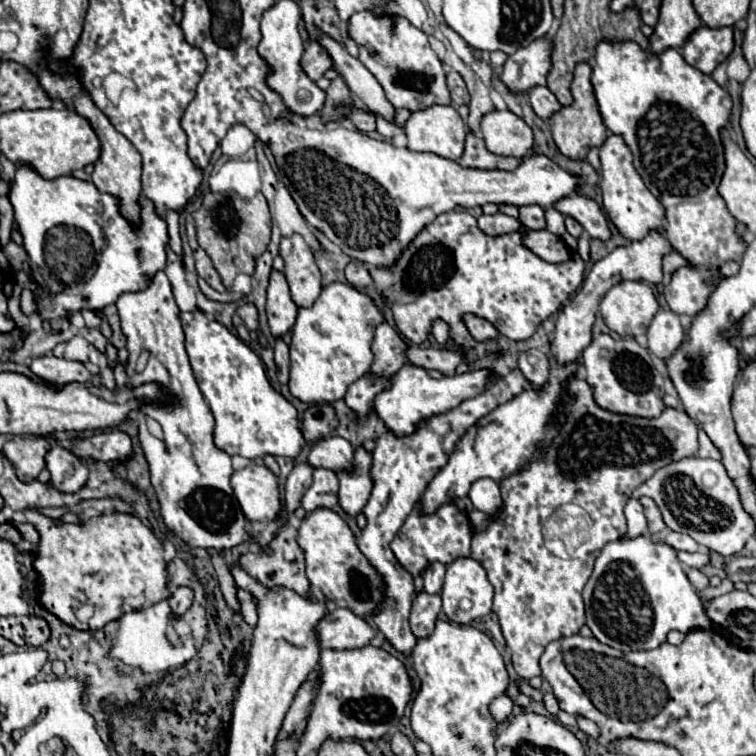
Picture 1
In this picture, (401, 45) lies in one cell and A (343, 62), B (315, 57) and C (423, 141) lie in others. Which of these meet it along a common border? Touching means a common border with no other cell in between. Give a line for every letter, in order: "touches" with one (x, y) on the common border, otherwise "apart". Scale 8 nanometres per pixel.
A: touches (376, 81)
B: apart
C: touches (430, 105)

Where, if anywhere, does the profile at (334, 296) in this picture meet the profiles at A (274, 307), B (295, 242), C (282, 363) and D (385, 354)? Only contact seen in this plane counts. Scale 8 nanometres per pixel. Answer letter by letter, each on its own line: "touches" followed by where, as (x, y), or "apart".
A: touches (294, 322)
B: touches (314, 300)
C: touches (289, 361)
D: touches (371, 344)

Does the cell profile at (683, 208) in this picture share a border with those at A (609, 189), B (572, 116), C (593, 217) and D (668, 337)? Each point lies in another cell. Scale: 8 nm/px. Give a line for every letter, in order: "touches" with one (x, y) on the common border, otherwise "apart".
A: touches (640, 175)
B: touches (596, 100)
C: apart
D: touches (672, 310)

